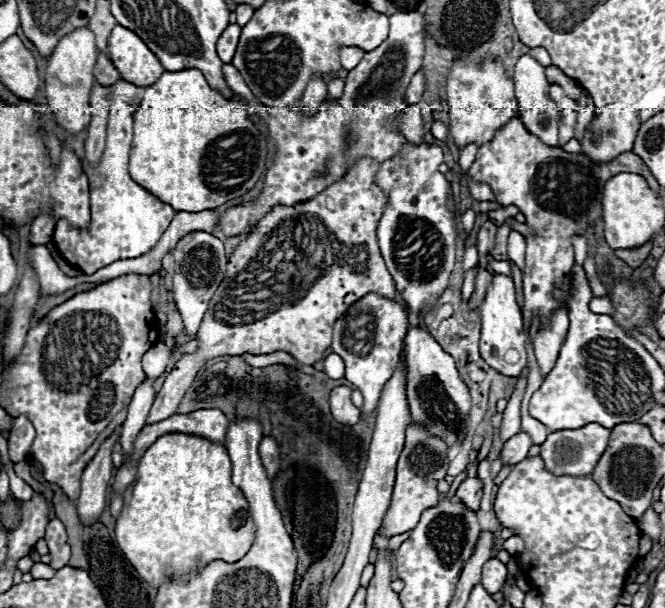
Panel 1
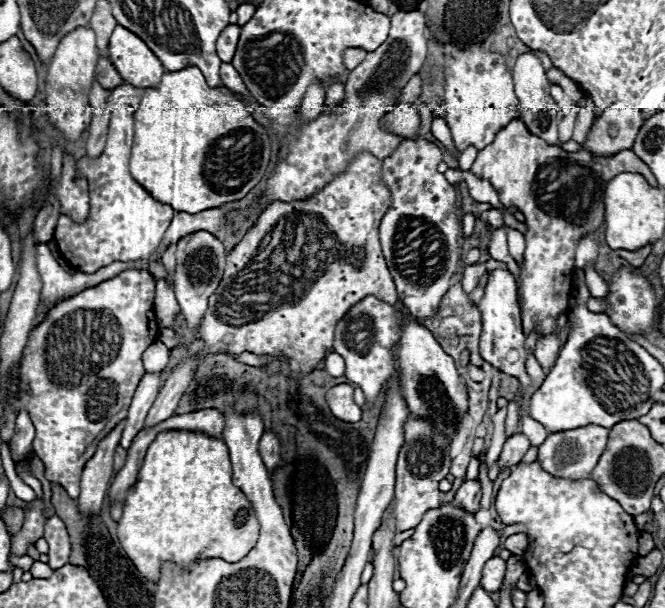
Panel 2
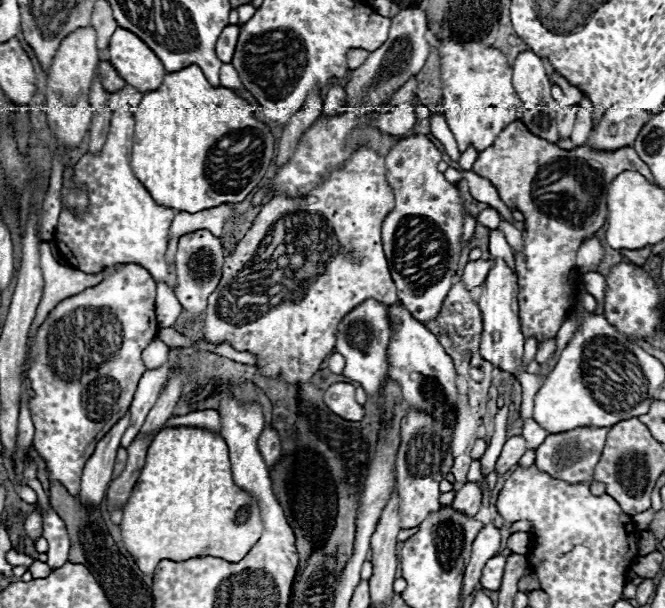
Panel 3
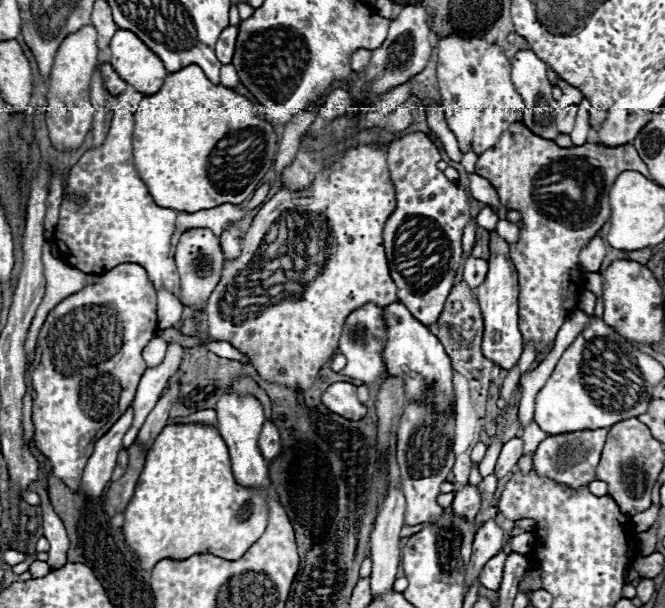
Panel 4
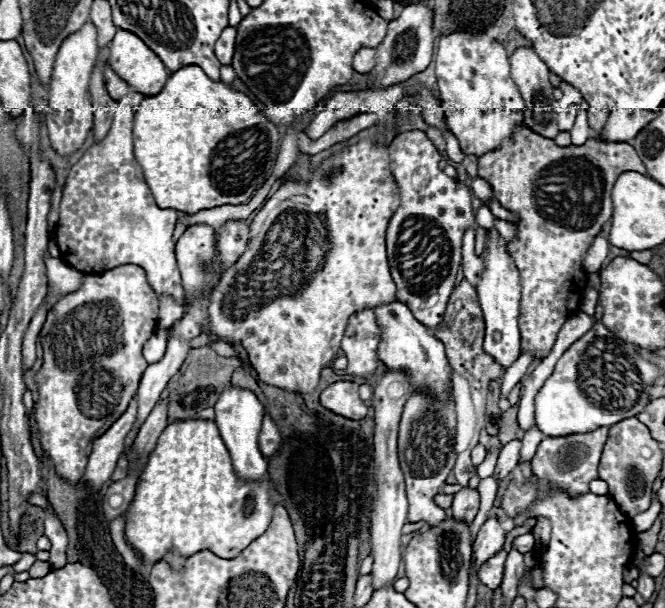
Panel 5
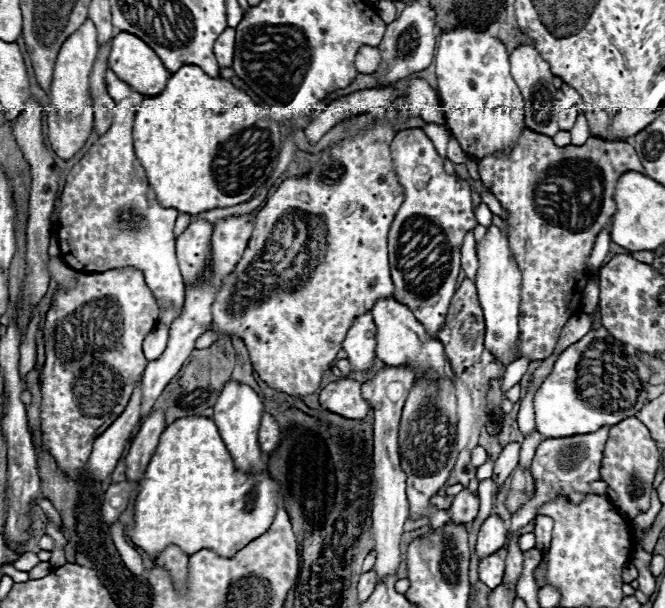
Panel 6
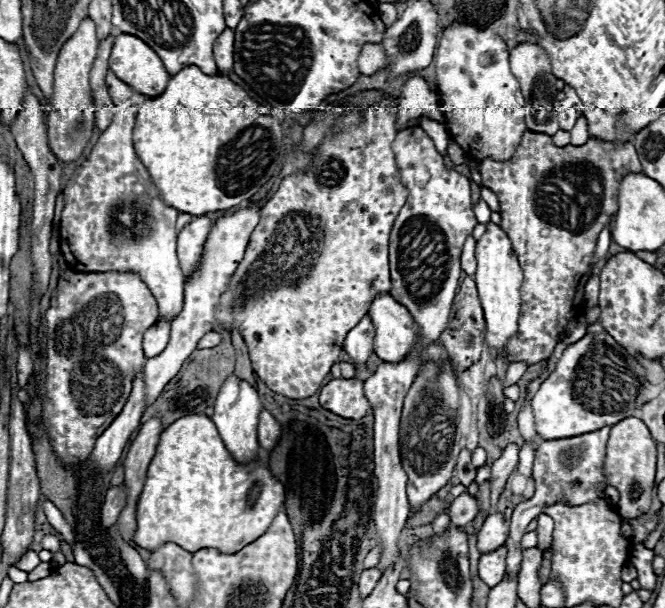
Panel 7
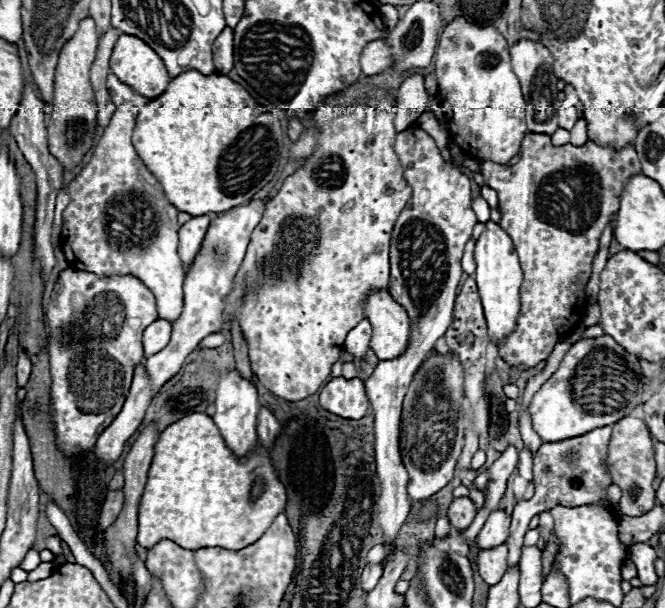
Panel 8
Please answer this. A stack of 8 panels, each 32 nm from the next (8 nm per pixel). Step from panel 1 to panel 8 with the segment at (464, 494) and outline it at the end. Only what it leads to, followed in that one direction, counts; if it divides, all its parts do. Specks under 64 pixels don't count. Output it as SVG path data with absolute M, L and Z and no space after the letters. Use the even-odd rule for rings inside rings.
M456 498L448 508L448 520L460 532L470 526L474 516L476 516L476 508L470 498Z

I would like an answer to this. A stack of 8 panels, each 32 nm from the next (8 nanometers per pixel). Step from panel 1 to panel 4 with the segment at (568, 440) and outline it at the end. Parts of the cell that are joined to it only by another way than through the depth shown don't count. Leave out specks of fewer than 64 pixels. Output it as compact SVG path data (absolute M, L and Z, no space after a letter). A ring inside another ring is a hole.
M608 428L548 436L544 442L540 442L540 446L532 458L536 474L542 478L550 478L554 482L560 482L572 490L586 488L592 480L596 480L596 464L600 460L600 452L604 448L606 434L608 434Z

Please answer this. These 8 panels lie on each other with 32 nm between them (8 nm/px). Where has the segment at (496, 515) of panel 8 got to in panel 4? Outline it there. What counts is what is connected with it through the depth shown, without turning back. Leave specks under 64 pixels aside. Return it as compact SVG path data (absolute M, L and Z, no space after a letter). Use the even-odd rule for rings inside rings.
M494 520L484 522L474 538L474 552L472 552L472 560L468 566L468 580L466 580L468 588L472 586L472 582L478 580L480 568L502 550L502 544L504 544L504 530Z

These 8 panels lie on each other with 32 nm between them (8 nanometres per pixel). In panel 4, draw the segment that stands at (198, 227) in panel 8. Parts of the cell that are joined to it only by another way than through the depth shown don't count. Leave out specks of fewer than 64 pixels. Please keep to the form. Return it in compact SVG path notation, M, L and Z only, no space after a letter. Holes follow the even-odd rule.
M192 228L180 236L180 242L176 246L176 266L180 272L180 302L186 308L204 308L208 296L220 282L220 272L222 272L222 252L220 252L220 242L212 234L210 228Z

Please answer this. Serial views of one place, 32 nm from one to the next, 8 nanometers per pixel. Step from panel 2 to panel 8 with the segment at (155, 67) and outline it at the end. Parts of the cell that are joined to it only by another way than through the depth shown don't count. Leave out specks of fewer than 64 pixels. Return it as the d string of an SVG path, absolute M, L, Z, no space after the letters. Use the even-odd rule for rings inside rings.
M120 34L110 58L110 68L120 82L144 98L160 96L170 80L160 56L140 38L128 34Z

